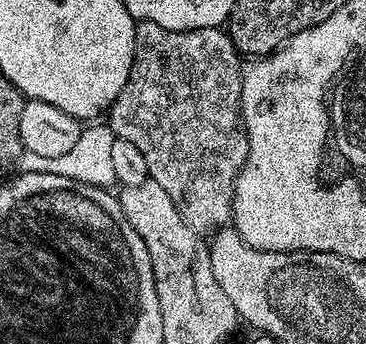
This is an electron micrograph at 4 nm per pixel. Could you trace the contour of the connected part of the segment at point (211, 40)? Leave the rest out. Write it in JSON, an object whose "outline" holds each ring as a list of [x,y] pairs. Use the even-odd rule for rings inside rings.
{"outline":[[[140,21],[135,26],[135,62],[129,71],[129,79],[125,83],[125,87],[121,87],[121,95],[117,95],[117,99],[112,103],[109,110],[109,124],[111,130],[115,132],[116,138],[129,140],[141,151],[148,167],[148,178],[159,184],[165,191],[165,195],[169,195],[169,199],[173,199],[173,203],[179,208],[181,216],[203,235],[214,234],[216,230],[226,226],[232,220],[235,204],[235,181],[239,178],[239,173],[249,155],[247,133],[243,129],[241,120],[244,68],[241,54],[236,49],[235,44],[231,42],[230,32],[224,31],[222,28],[169,31],[165,27],[157,27],[157,23]]]}

